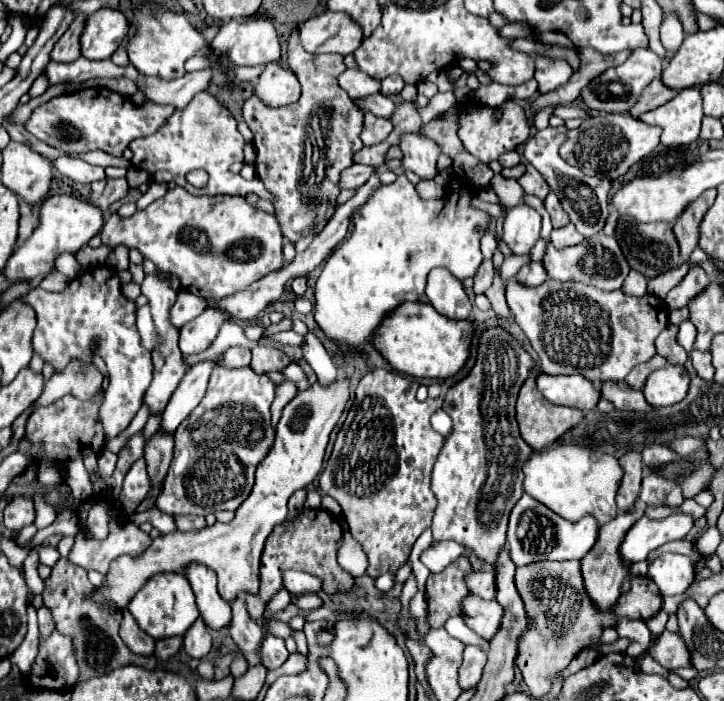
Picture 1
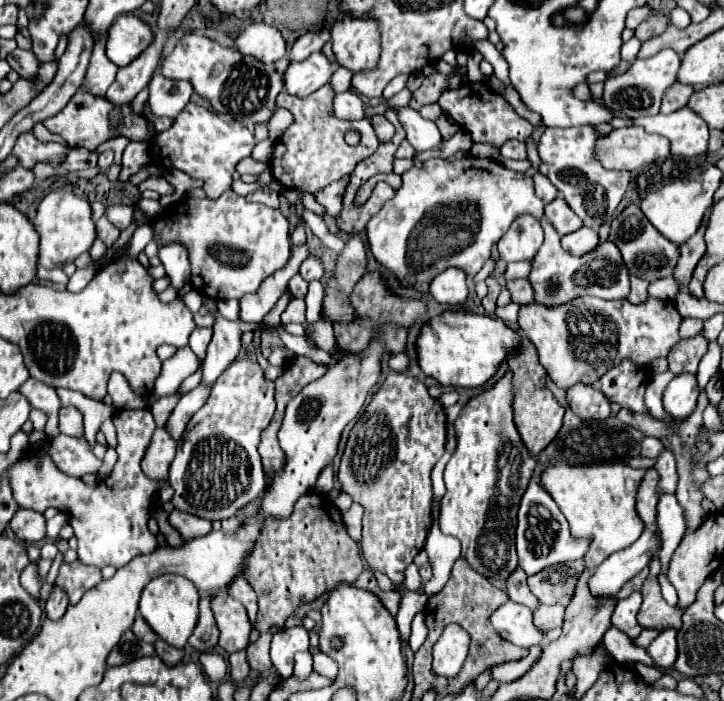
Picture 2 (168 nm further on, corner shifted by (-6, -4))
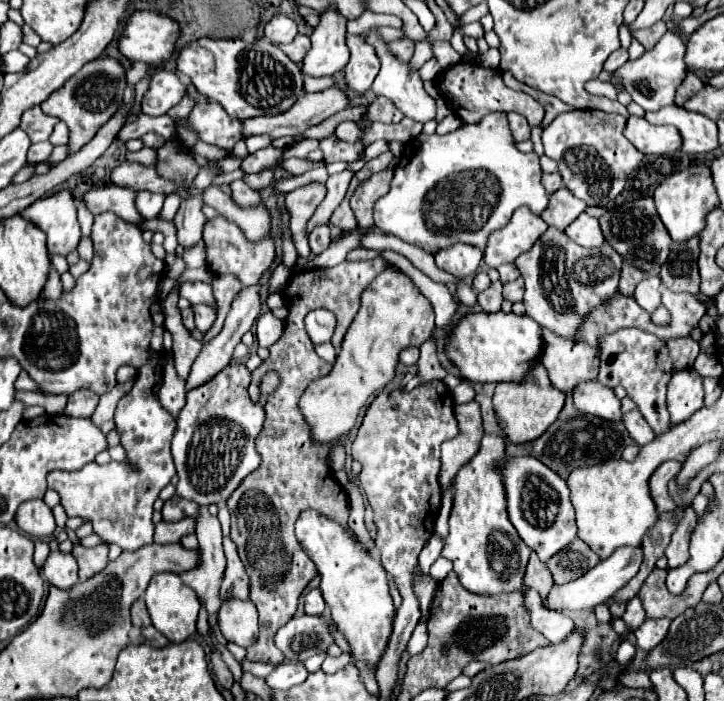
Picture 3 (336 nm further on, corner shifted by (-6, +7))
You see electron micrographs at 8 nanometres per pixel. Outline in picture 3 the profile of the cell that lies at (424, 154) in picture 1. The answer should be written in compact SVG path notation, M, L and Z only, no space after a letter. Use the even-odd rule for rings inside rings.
M371 28L367 34L365 34L365 42L371 44L377 52L377 58L381 62L381 70L375 78L375 84L373 84L373 92L377 96L387 96L389 100L393 100L393 104L411 120L417 120L417 122L429 122L435 118L435 100L425 92L423 88L423 80L419 76L419 70L411 70L409 62L401 62L395 58L395 54L389 50L389 44L383 40L383 36L377 32L377 28Z

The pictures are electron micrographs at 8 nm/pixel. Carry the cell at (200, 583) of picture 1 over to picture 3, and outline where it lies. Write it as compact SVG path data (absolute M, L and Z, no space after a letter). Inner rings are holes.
M229 598L223 600L219 608L219 628L229 642L237 646L251 646L257 640L259 626L257 626L257 608L249 600Z

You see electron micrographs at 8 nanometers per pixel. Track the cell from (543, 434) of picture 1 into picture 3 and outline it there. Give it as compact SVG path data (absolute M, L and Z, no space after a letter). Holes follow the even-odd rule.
M537 364L531 370L531 376L523 384L497 384L493 394L493 408L497 422L501 424L505 436L513 444L527 444L535 440L535 436L541 436L557 418L565 404L563 392L551 388L551 382L547 380L547 370Z

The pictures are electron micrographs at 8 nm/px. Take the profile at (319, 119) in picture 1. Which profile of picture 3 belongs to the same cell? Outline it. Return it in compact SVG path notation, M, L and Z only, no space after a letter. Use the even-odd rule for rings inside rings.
M329 136L329 138L321 140L321 150L325 152L325 160L327 160L327 164L331 164L331 162L339 162L339 160L355 162L357 156L363 152L363 146L361 146L359 142L349 144L349 142L339 140L337 136Z

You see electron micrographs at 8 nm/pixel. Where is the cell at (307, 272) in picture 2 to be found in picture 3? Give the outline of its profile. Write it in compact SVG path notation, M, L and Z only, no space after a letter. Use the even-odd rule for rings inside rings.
M327 224L315 226L315 230L311 230L311 234L309 234L309 246L311 246L311 250L313 250L315 254L321 254L329 244L331 244L329 226L327 226Z

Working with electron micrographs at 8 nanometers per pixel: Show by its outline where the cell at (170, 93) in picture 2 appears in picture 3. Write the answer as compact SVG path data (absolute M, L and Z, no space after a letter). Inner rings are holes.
M161 70L151 76L149 88L141 100L141 112L149 116L163 116L169 108L181 102L187 88L181 84L175 72Z

